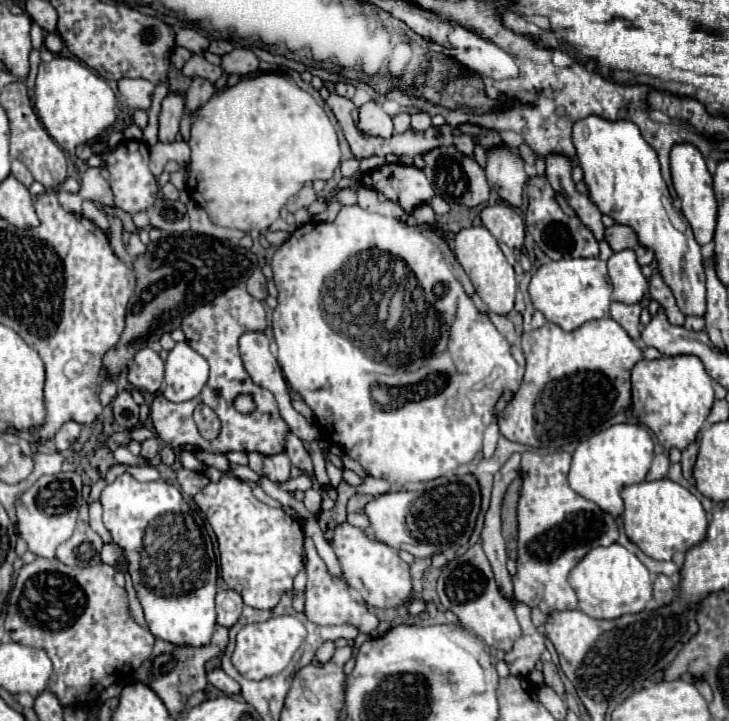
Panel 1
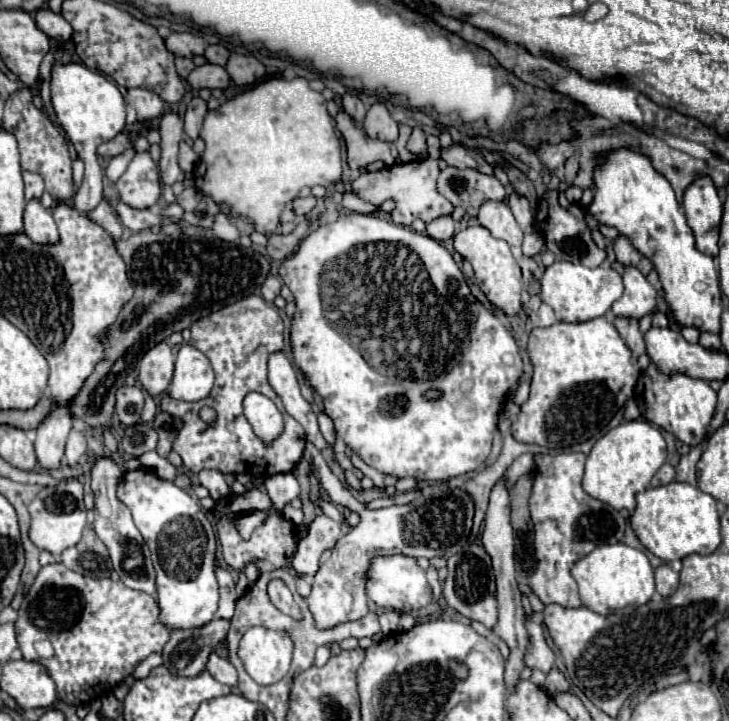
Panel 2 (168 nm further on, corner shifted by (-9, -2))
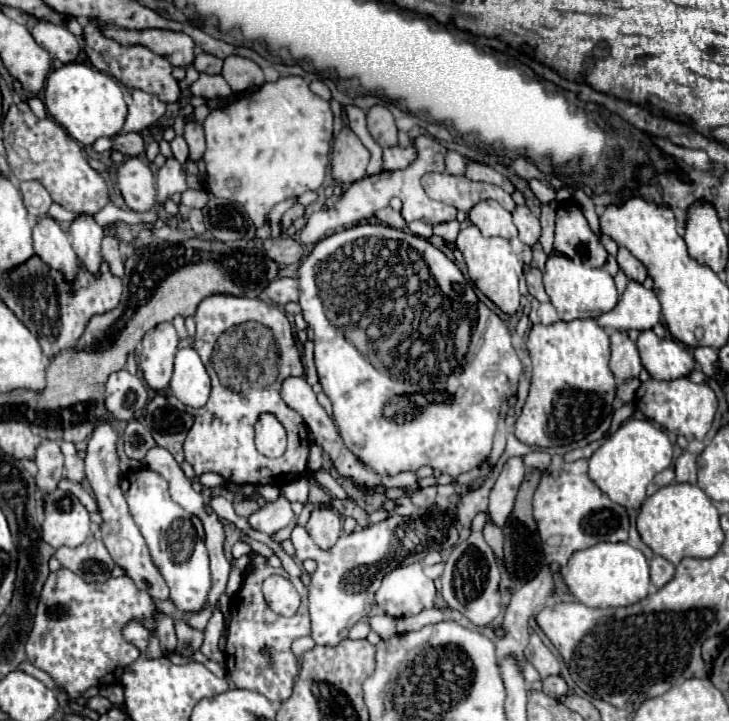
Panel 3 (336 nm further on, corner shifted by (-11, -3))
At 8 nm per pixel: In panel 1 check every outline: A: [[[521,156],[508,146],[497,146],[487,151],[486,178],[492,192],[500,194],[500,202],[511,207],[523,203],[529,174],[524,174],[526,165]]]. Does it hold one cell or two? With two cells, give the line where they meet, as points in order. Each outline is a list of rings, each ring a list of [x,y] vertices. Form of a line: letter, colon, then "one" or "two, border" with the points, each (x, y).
A: one

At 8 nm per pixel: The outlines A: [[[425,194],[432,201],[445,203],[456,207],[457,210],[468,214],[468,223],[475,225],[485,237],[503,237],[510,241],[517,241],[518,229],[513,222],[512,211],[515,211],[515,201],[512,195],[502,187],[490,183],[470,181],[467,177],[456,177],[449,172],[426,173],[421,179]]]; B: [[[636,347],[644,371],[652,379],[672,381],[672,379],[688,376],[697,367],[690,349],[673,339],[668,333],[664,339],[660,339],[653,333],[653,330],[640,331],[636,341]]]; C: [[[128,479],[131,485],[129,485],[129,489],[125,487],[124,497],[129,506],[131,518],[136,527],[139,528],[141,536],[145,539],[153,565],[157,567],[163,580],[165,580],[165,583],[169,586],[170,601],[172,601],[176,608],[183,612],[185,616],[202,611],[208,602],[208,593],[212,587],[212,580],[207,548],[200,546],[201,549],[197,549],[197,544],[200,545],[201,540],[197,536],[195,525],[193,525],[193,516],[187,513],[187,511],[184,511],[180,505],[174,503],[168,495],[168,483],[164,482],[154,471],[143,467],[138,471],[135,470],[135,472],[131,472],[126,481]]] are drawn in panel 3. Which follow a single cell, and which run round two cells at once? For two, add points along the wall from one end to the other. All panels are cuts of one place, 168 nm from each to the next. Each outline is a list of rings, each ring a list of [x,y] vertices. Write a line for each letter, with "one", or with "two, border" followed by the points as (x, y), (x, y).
A: two, border (511, 212), (495, 200), (483, 199), (468, 213)
B: one
C: one

